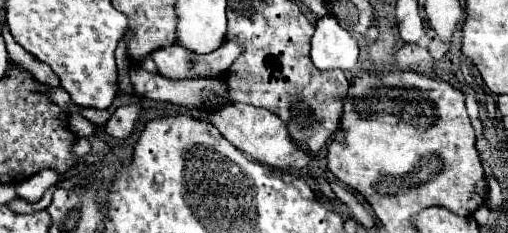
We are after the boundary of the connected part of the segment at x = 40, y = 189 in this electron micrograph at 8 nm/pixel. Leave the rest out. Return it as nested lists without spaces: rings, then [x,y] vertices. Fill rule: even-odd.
[[[44,169],[32,177],[28,177],[26,181],[18,183],[16,185],[16,193],[22,195],[22,199],[30,199],[30,203],[34,199],[40,199],[48,187],[56,185],[60,181],[60,175],[56,171],[50,171],[50,169]]]

